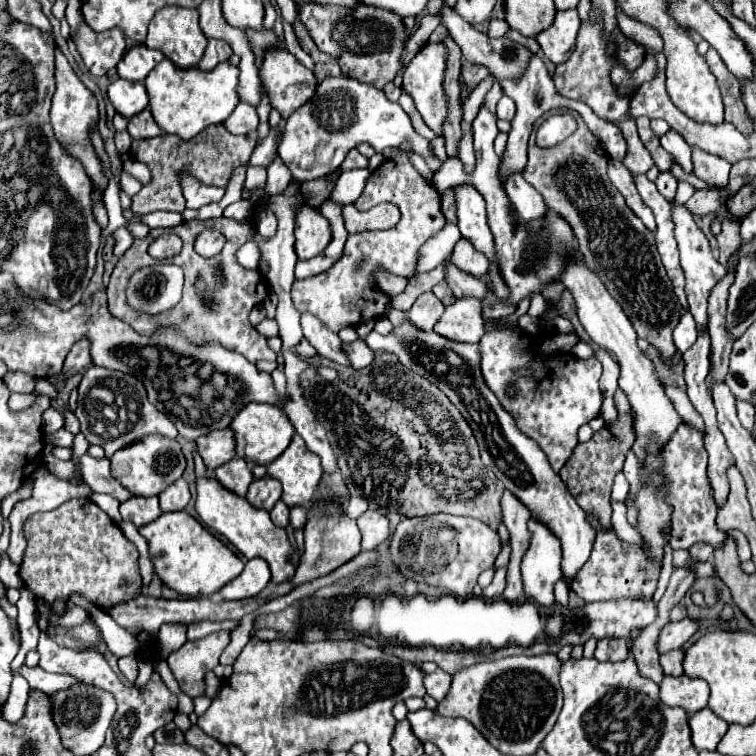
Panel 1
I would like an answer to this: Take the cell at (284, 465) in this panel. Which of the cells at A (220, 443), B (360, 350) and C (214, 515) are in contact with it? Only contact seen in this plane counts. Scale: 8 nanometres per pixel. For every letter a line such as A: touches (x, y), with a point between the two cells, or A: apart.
A: apart
B: apart
C: touches (274, 524)

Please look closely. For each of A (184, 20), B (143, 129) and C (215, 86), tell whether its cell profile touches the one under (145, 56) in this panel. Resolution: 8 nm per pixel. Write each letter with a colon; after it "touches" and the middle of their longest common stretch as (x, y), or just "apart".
A: touches (154, 49)
B: apart
C: touches (152, 69)

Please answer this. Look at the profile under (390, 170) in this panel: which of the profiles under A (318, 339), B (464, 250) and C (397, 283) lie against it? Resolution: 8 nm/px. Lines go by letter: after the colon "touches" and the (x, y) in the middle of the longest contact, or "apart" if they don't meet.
A: touches (320, 320)
B: apart
C: touches (389, 273)

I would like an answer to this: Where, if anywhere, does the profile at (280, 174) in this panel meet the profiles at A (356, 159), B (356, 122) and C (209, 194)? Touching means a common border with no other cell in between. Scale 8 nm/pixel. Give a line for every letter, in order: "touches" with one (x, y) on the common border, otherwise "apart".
A: apart
B: touches (285, 165)
C: apart

